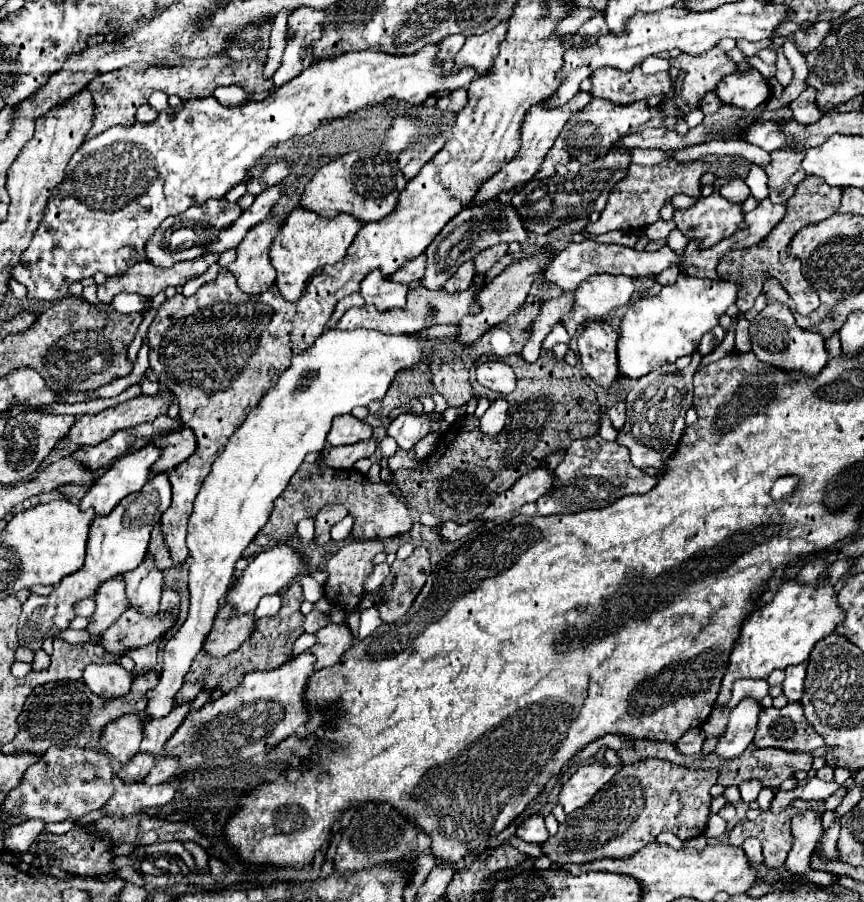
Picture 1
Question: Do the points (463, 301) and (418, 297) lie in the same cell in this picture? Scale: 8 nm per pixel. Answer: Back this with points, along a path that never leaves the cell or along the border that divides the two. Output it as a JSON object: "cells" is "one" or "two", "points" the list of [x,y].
{"cells":"one","points":[[441,302]]}

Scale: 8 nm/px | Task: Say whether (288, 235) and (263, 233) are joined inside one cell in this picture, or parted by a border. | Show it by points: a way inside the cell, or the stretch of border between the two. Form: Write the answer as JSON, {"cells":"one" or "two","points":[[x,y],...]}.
{"cells":"two","points":[[275,285],[276,270],[273,268],[273,264],[271,264],[271,258],[269,258],[269,248],[277,232],[281,229],[282,223]]}

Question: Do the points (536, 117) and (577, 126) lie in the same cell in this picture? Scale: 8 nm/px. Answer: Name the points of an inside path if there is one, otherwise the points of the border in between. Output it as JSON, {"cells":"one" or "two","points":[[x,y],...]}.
{"cells":"two","points":[[534,179],[535,174],[541,169],[549,150],[558,140],[565,124],[571,119],[571,116],[585,108],[592,99]]}

